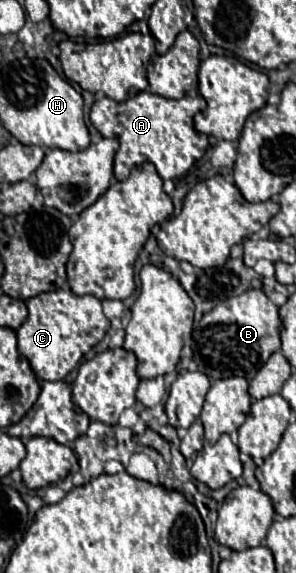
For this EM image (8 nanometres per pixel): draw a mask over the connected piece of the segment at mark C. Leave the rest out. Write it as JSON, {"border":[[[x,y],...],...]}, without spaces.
{"border":[[[57,289],[57,291],[49,291],[49,293],[41,293],[37,297],[31,297],[31,299],[27,299],[27,309],[29,309],[29,317],[17,329],[19,353],[29,359],[31,369],[43,381],[65,379],[79,365],[83,355],[87,351],[91,351],[105,337],[105,333],[109,329],[109,319],[103,315],[101,301],[97,297],[93,297],[93,295],[79,297],[71,289]]]}

